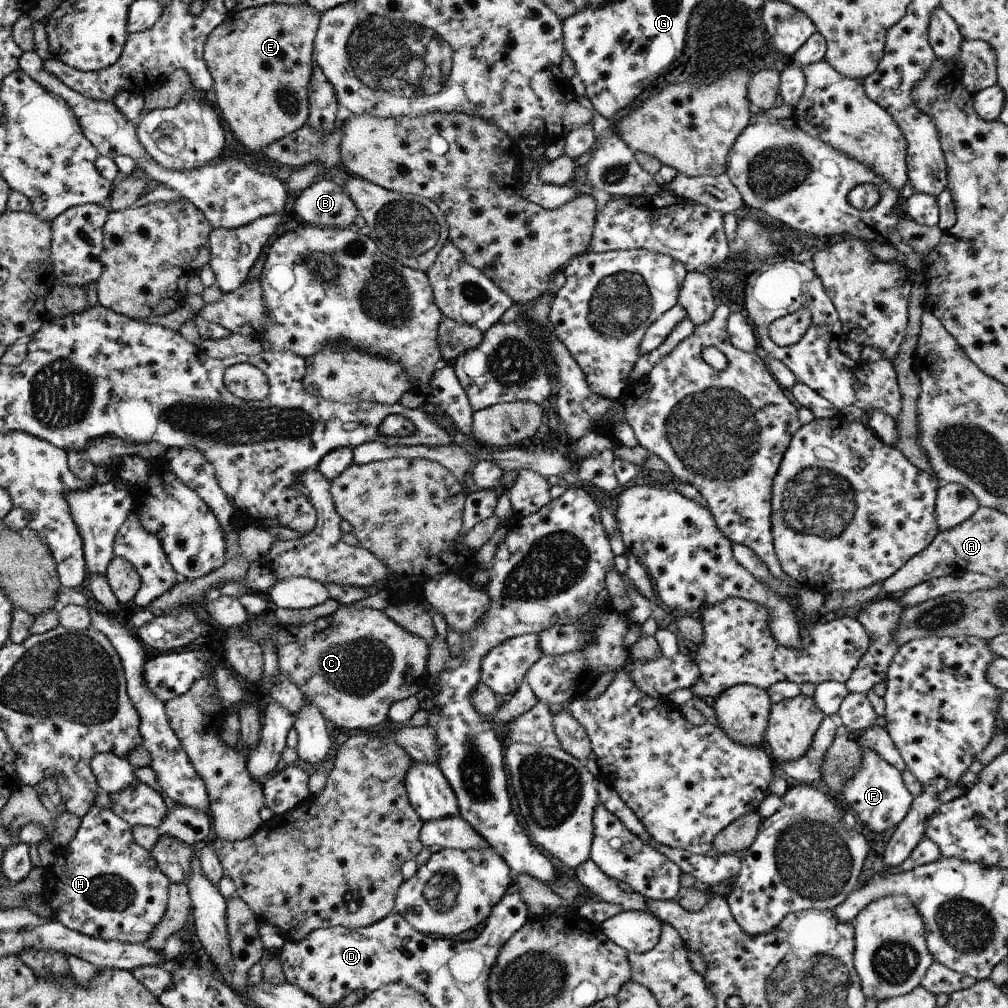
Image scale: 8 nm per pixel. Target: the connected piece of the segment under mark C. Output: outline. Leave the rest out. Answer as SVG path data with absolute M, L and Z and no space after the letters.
M339 605L332 614L308 624L272 623L272 640L276 642L279 671L297 684L305 698L337 727L348 730L374 728L386 720L394 702L415 697L428 685L426 662L429 644L400 628L378 609Z

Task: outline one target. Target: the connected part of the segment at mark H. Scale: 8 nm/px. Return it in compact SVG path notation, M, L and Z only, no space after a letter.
M94 805L90 808L90 812L81 819L80 828L78 828L74 838L65 846L60 846L56 849L56 858L52 866L47 868L45 872L45 885L43 896L46 898L48 907L52 909L54 919L56 919L62 926L66 926L70 930L81 932L84 936L91 936L94 938L101 938L105 941L120 941L123 943L145 943L146 940L153 935L157 926L165 918L165 912L168 910L170 881L169 877L165 875L157 864L156 858L149 849L142 848L137 841L132 838L132 828L130 823L122 820L121 816L116 816L112 809L99 808Z

